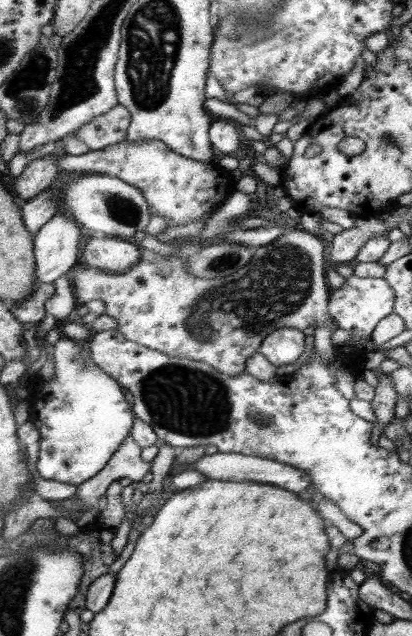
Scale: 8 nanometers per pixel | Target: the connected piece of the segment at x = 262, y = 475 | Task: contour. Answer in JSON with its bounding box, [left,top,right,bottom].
[191,452,310,494]

